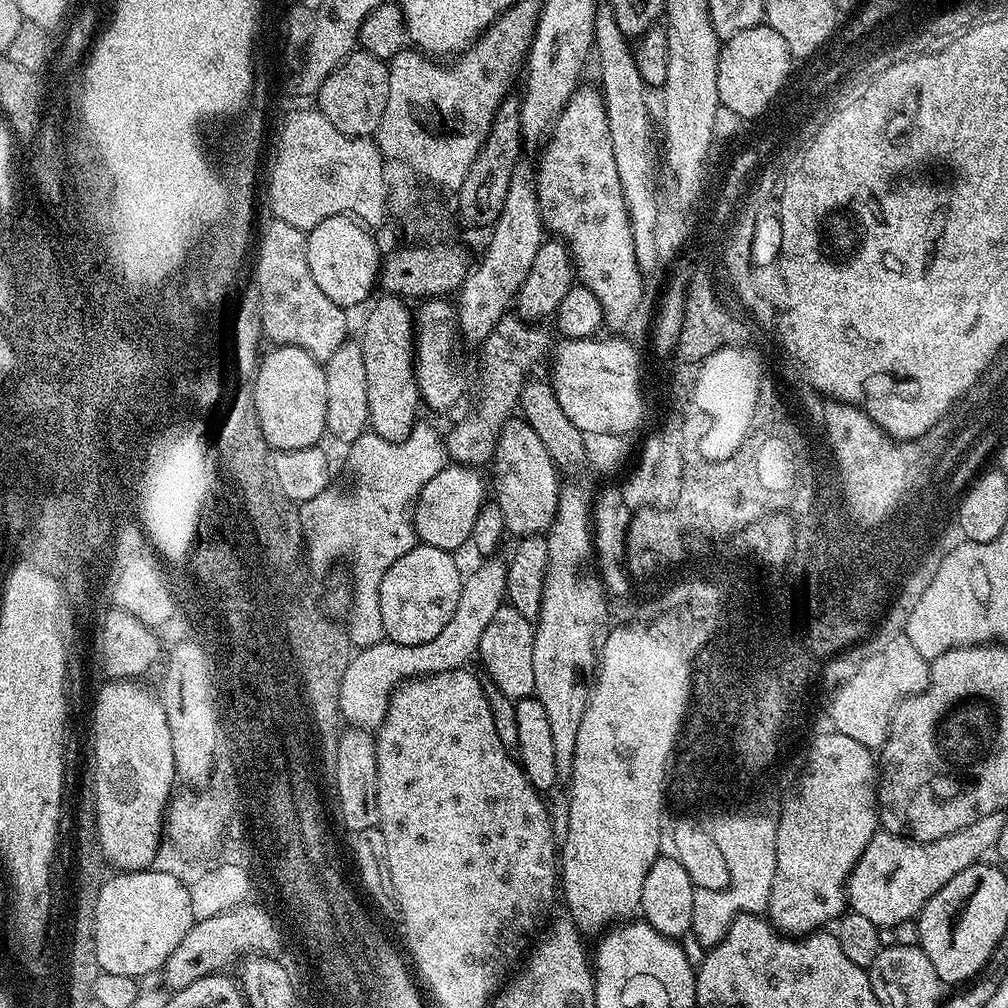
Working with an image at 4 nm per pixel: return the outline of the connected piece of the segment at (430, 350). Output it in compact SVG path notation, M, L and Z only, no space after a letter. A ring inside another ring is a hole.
M428 298L414 312L416 334L416 385L421 401L436 412L452 408L464 396L464 376L452 365L452 355L456 352L458 325L456 305L448 298Z

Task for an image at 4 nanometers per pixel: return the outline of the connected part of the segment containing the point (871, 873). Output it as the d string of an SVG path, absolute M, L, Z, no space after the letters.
M1003 811L991 812L974 822L970 822L965 828L959 828L953 836L943 836L937 840L918 841L907 836L895 836L883 830L877 831L876 835L870 838L862 858L854 866L854 870L848 876L848 886L846 889L846 900L851 911L862 914L865 918L870 918L882 928L893 929L896 924L913 919L924 907L931 896L938 894L954 874L966 870L972 864L979 864L985 859L984 856L993 851L998 842L998 837L1002 835L1002 826L1006 823L1006 816Z

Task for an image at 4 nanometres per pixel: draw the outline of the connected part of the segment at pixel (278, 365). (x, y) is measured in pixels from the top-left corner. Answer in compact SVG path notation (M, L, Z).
M297 348L292 352L275 352L265 355L260 366L254 373L256 385L250 388L253 404L257 410L258 422L261 423L262 434L268 443L269 449L276 452L286 450L302 450L315 448L321 443L320 439L326 436L326 374L324 364L315 360L305 348Z

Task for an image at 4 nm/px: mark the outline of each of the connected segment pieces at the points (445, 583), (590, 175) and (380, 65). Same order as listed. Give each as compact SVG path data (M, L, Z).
M420 542L410 554L402 554L402 558L386 570L378 590L378 606L382 606L382 626L387 639L394 644L413 646L430 642L430 638L435 638L442 626L454 618L458 594L464 585L456 559L451 552Z
M581 86L576 89L576 93L566 102L562 114L556 119L556 125L543 148L540 169L535 169L534 179L536 192L540 196L540 217L544 219L545 229L566 245L572 257L575 279L585 284L594 293L594 298L602 302L605 325L609 329L620 328L639 306L640 299L644 296L646 276L640 271L634 254L634 234L626 210L626 198L622 194L622 178L618 178L618 165L614 162L610 122L599 87Z
M356 50L322 82L319 92L315 93L314 104L342 134L368 138L378 130L378 122L382 122L382 110L386 110L389 94L388 64L366 51Z

